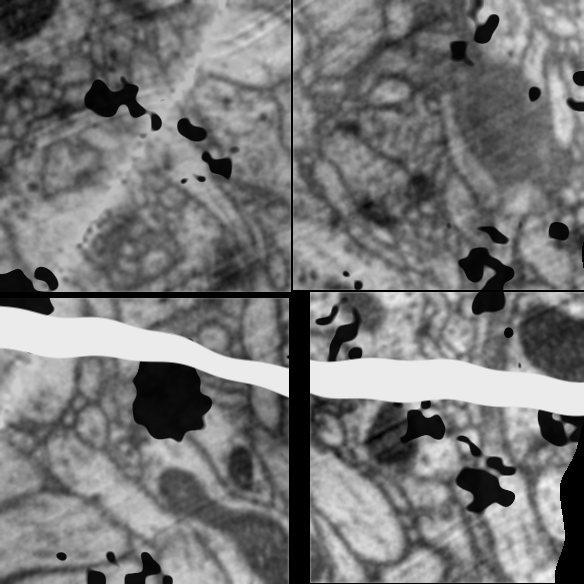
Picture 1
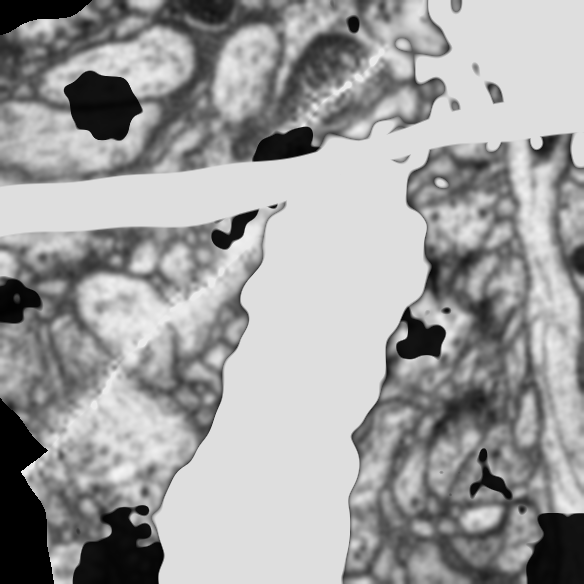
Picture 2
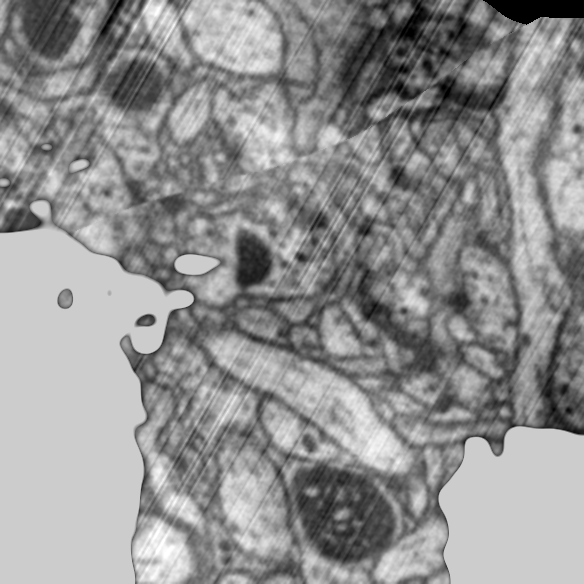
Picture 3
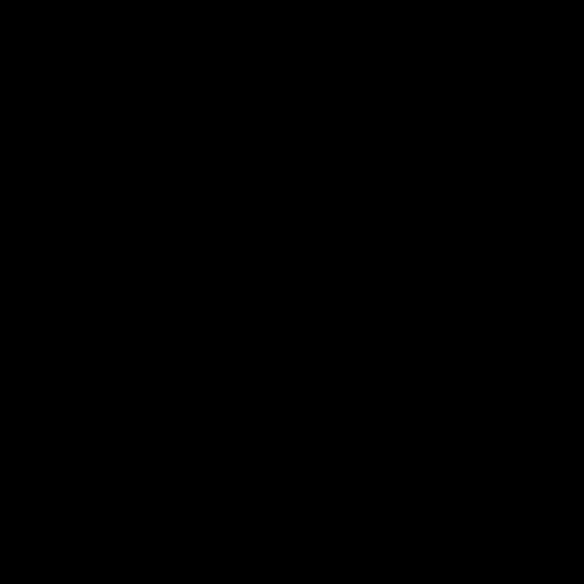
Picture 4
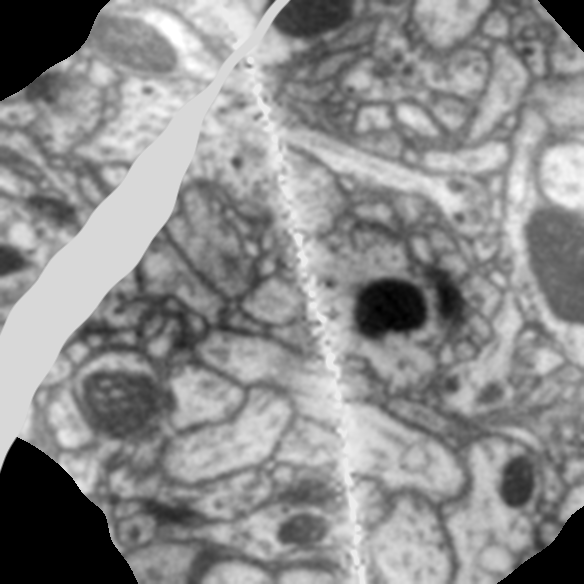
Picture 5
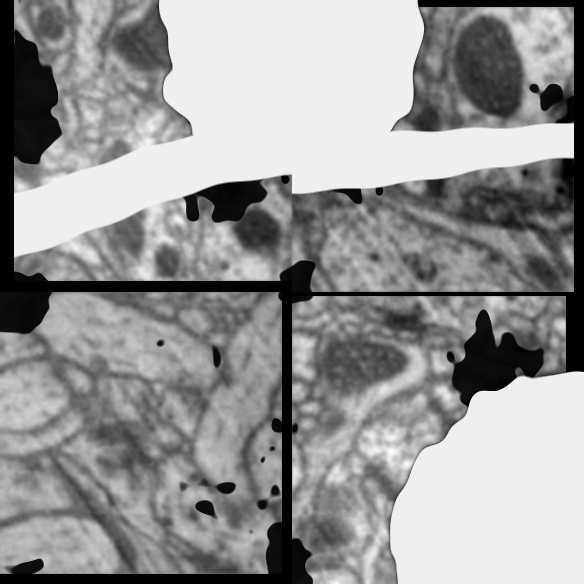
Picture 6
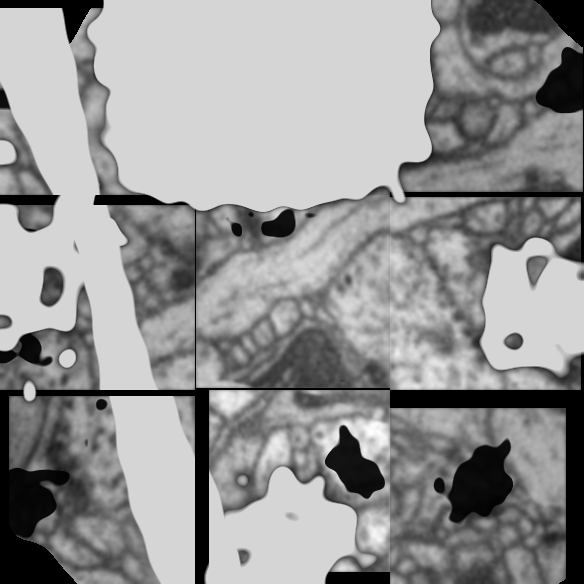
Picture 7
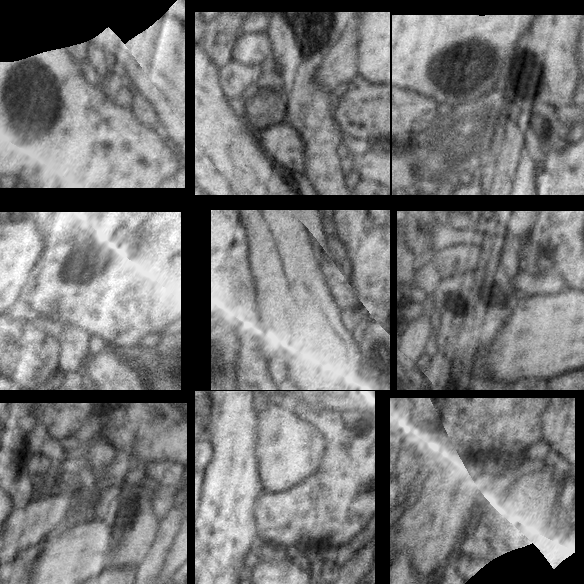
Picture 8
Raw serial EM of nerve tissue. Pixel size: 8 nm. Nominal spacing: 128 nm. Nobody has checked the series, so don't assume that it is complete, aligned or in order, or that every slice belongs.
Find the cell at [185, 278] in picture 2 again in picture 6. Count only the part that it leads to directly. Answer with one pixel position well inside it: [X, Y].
[112, 459]

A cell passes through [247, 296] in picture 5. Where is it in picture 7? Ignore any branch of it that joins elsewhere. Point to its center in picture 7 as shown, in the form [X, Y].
[285, 318]

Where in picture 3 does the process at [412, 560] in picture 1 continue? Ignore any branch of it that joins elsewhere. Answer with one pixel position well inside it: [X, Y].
[436, 543]

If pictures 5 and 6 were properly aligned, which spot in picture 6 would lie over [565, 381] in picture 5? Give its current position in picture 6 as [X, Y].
[74, 110]

